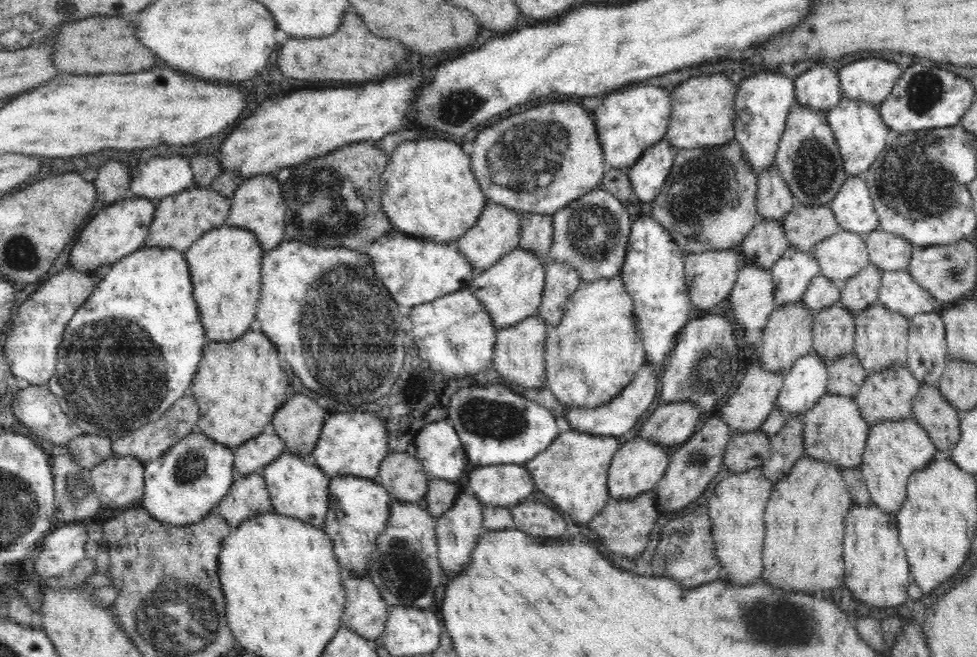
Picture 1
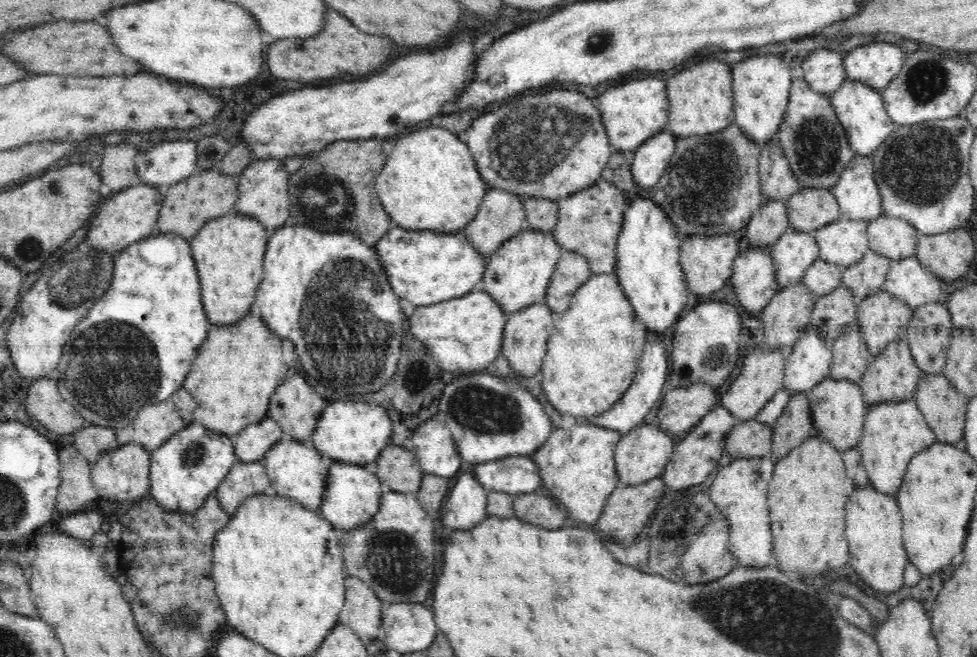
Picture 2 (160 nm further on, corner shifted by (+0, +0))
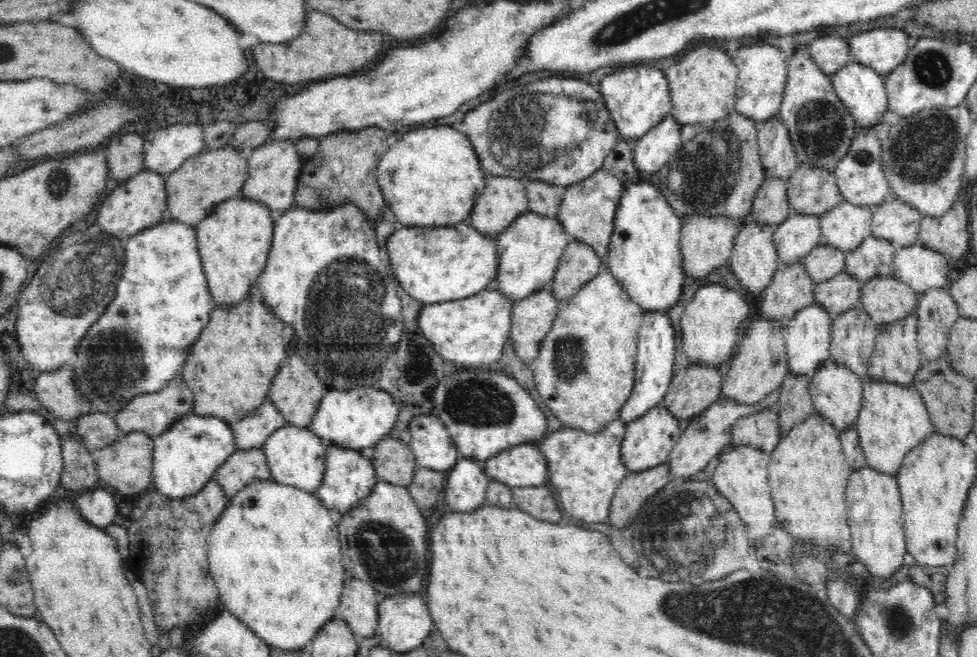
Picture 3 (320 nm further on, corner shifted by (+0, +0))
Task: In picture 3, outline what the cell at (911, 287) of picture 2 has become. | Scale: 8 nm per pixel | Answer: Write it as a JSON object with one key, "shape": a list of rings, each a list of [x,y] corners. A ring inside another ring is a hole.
{"shape":[[[916,244],[896,249],[892,277],[906,283],[918,294],[930,289],[948,287],[955,272],[946,255]]]}

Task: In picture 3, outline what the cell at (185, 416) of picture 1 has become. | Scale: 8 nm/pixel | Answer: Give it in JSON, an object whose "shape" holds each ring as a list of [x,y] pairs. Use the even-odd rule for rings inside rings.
{"shape":[[[174,376],[170,384],[166,384],[160,392],[134,396],[129,400],[113,417],[116,425],[122,430],[123,435],[130,432],[144,432],[146,435],[154,438],[156,435],[162,435],[172,424],[182,419],[187,412],[193,410],[194,396],[184,383],[183,376]]]}

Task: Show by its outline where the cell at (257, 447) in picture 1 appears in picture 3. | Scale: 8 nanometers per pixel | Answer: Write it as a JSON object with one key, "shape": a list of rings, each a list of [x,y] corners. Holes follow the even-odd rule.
{"shape":[[[266,400],[262,406],[243,417],[240,422],[230,425],[236,448],[240,450],[262,447],[272,433],[287,425],[280,411],[270,400]]]}

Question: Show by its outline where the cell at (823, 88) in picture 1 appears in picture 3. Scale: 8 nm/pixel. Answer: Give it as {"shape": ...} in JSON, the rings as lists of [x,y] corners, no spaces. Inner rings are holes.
{"shape":[[[832,34],[832,36],[816,38],[812,44],[808,45],[808,50],[818,69],[822,69],[822,72],[830,76],[852,61],[852,51],[848,44],[849,40],[846,38]]]}

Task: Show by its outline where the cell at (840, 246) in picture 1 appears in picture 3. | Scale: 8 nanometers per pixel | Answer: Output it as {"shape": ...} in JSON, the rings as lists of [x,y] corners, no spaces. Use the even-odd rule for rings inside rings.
{"shape":[[[842,201],[819,217],[822,242],[847,253],[872,235],[872,209]]]}

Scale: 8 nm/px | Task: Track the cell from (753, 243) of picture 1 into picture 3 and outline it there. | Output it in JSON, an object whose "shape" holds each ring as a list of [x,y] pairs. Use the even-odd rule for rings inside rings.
{"shape":[[[765,178],[751,206],[753,222],[776,226],[786,220],[790,212],[785,180]]]}

